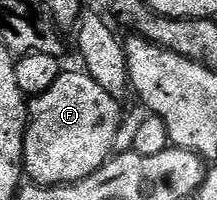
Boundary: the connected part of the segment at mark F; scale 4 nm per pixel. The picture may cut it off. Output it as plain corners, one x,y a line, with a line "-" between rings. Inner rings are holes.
60,71
53,84
25,108
27,129
23,132
21,168
27,171
26,179
36,184
71,184
92,171
104,155
103,143
109,140
107,123
115,106
117,100
97,86
85,71

